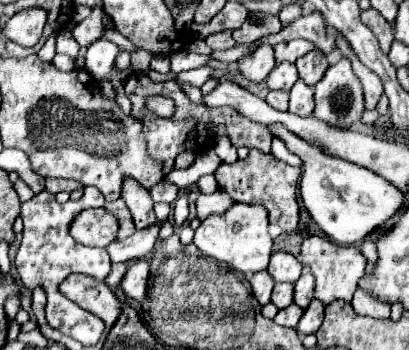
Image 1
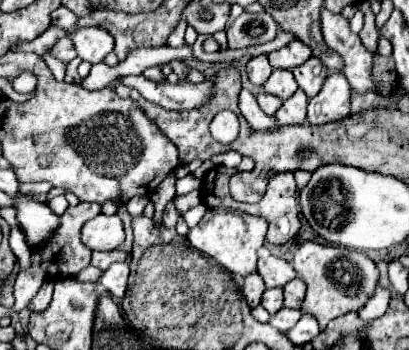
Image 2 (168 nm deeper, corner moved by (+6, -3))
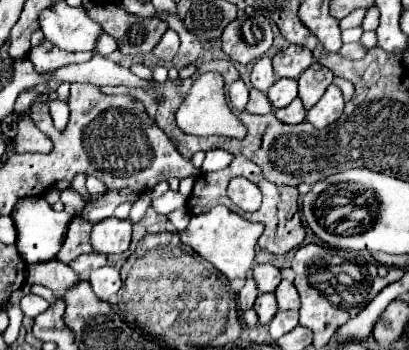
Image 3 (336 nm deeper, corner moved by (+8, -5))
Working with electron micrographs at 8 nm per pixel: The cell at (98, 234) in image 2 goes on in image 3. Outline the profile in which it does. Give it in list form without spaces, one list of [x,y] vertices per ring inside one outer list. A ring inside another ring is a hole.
[[[108,217],[104,221],[98,221],[90,233],[92,249],[96,253],[104,253],[104,255],[124,253],[130,247],[130,237],[132,237],[130,219],[122,221],[116,217]]]

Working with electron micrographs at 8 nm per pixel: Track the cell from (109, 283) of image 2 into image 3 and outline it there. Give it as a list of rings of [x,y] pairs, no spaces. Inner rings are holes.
[[[110,265],[92,271],[88,281],[92,283],[92,291],[94,291],[102,301],[112,299],[112,297],[118,293],[118,289],[122,287],[118,269],[116,269],[116,267],[110,267]]]

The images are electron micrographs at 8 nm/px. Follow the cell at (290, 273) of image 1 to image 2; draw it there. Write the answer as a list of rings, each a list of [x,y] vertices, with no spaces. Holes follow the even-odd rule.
[[[272,255],[268,259],[258,259],[258,273],[262,275],[266,287],[284,287],[296,277],[296,271],[288,261]]]

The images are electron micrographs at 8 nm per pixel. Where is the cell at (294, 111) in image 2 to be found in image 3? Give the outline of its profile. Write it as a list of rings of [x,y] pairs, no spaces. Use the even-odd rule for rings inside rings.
[[[296,97],[290,105],[282,107],[282,109],[276,109],[274,115],[282,121],[282,123],[288,123],[288,125],[296,125],[296,123],[302,123],[306,119],[306,109],[300,101],[300,97]]]

